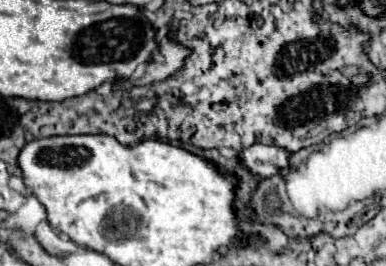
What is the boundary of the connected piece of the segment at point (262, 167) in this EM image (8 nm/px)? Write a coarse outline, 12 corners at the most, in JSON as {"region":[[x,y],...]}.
{"region":[[253,144],[241,154],[243,164],[259,178],[289,168],[281,146]]}

